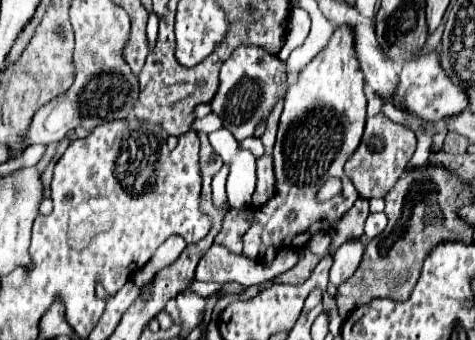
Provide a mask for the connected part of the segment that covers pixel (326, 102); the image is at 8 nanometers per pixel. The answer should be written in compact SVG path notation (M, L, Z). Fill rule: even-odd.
M336 27L332 33L328 45L300 71L298 79L288 87L284 95L284 111L280 117L278 127L278 139L274 147L274 173L278 183L278 195L272 197L266 205L254 209L254 223L244 235L244 255L250 259L262 259L266 249L270 245L274 249L282 247L294 247L306 245L310 237L318 231L328 231L358 199L356 189L352 187L352 181L344 177L344 163L346 159L356 151L360 137L364 133L366 123L366 97L364 97L364 73L360 73L360 65L356 63L356 51L352 49L352 29ZM330 177L338 177L342 181L342 191L332 197L330 201L320 203L316 199L318 189L322 187L322 181L328 181ZM290 211L296 213L296 219L290 221Z

